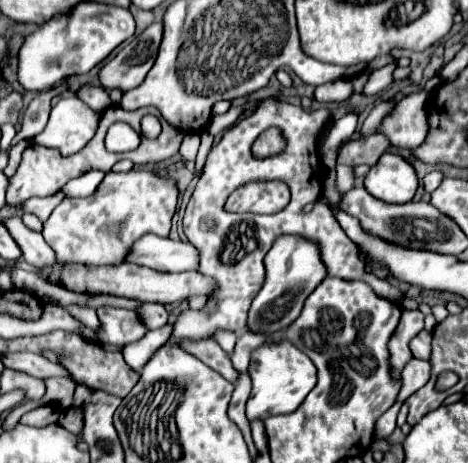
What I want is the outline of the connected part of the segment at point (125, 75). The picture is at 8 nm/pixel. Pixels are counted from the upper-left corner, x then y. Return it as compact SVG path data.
M161 22L145 28L113 60L109 60L101 68L99 72L101 84L105 88L121 88L123 92L139 86L155 64L161 38L163 38Z

